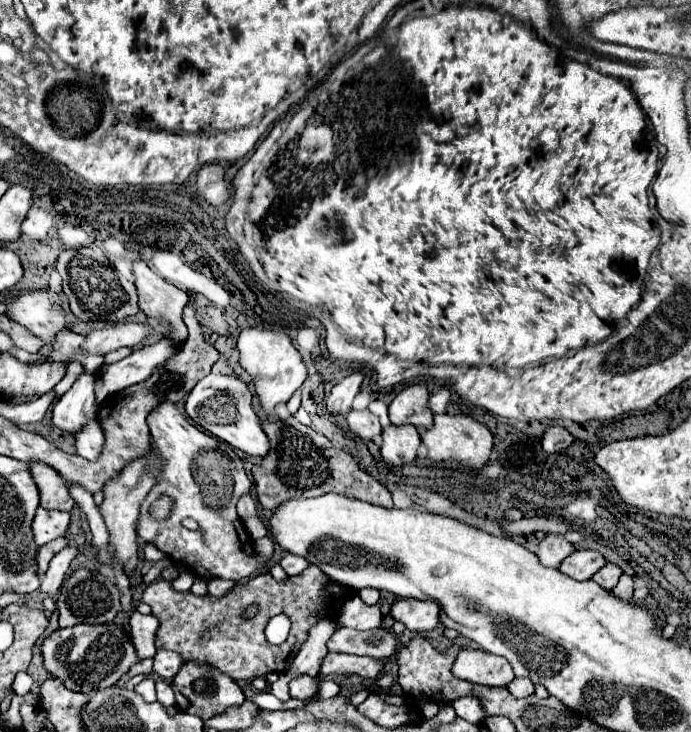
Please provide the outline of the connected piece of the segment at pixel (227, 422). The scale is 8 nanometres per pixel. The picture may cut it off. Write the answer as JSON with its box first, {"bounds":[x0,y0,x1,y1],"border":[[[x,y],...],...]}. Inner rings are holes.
{"bounds":[184,375,268,457],"border":[[[206,375],[202,381],[198,381],[198,385],[190,391],[186,405],[184,405],[186,413],[190,415],[190,419],[200,425],[202,429],[206,429],[208,433],[220,437],[222,441],[238,447],[240,451],[248,453],[248,455],[256,455],[256,457],[264,457],[268,451],[268,437],[262,431],[260,419],[252,409],[252,393],[248,389],[248,385],[238,379],[238,377],[226,377],[226,375]]]}

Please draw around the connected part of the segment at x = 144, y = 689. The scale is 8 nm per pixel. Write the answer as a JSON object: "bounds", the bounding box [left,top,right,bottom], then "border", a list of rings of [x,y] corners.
{"bounds":[134,677,156,701],"border":[[[152,677],[144,679],[142,683],[138,683],[138,685],[134,687],[134,691],[140,693],[146,701],[156,701],[156,689],[154,689],[154,679],[152,679]]]}

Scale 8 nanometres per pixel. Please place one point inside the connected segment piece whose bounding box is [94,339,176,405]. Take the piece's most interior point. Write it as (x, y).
(110, 379)

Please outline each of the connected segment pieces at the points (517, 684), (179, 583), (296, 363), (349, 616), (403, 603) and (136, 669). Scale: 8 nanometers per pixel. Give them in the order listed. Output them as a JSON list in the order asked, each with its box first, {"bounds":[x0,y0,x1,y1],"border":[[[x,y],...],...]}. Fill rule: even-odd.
[{"bounds":[506,677,534,697],"border":[[[520,677],[520,679],[514,679],[506,685],[506,689],[514,695],[514,697],[528,697],[534,693],[534,683],[528,679],[528,677]]]},{"bounds":[172,571,194,591],"border":[[[182,571],[182,573],[172,581],[172,587],[174,587],[176,591],[188,591],[188,589],[192,587],[192,583],[194,583],[194,573]]]},{"bounds":[238,327,306,415],"border":[[[250,327],[240,333],[238,349],[240,367],[252,377],[256,395],[260,399],[260,407],[266,411],[266,415],[274,415],[274,407],[286,403],[306,379],[306,367],[302,363],[300,353],[296,351],[286,333],[274,333],[258,327]]]},{"bounds":[336,595,382,631],"border":[[[352,595],[342,603],[336,621],[342,627],[354,627],[358,631],[378,629],[382,625],[382,613],[378,605],[366,605],[358,595]]]},{"bounds":[390,599,440,631],"border":[[[398,599],[390,607],[390,617],[402,621],[410,631],[432,631],[440,623],[438,605],[434,601]]]},{"bounds":[118,659,152,685],"border":[[[144,659],[144,661],[140,661],[138,665],[134,665],[134,667],[128,671],[128,675],[126,675],[124,679],[118,681],[118,685],[128,683],[128,681],[130,681],[134,675],[138,675],[138,673],[146,673],[146,675],[150,675],[150,673],[152,673],[152,659]]]}]

